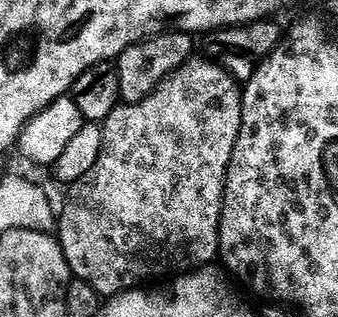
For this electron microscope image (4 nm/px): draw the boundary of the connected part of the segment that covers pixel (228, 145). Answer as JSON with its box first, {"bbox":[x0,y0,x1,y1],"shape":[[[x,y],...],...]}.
{"bbox":[56,55,242,299],"shape":[[[199,55],[191,56],[182,62],[165,81],[156,87],[148,99],[144,99],[139,105],[127,105],[119,103],[108,115],[106,121],[101,122],[102,146],[100,147],[100,159],[96,159],[96,167],[84,175],[74,185],[69,186],[70,198],[66,206],[60,209],[57,218],[56,236],[58,246],[64,251],[64,259],[68,263],[71,274],[77,280],[88,283],[98,292],[102,299],[117,297],[123,292],[124,286],[130,287],[135,283],[146,283],[149,277],[162,277],[178,275],[183,271],[194,271],[199,267],[211,264],[210,260],[219,256],[218,252],[218,225],[222,222],[222,200],[226,194],[226,176],[232,159],[232,151],[236,147],[236,139],[240,135],[240,123],[242,122],[242,89],[239,82],[229,68],[221,69],[214,61],[205,61]]]}

